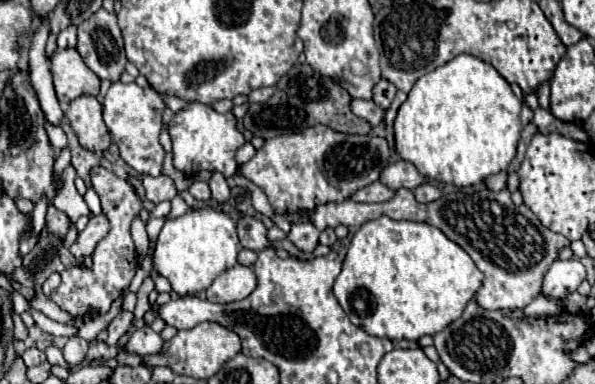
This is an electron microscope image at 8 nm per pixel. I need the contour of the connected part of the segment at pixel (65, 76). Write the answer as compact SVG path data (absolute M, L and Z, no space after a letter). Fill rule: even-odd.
M76 48L54 52L50 58L50 72L60 102L72 102L82 94L98 96L100 92L100 78L84 64Z

